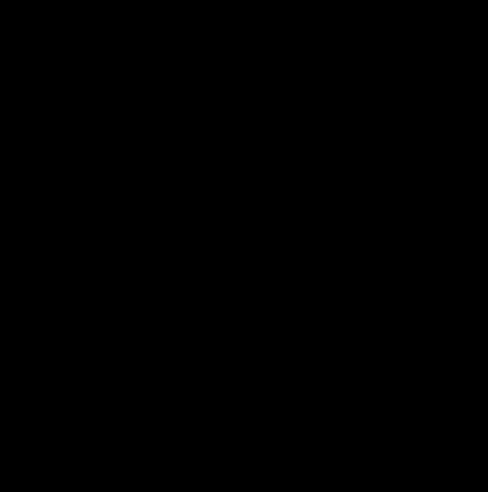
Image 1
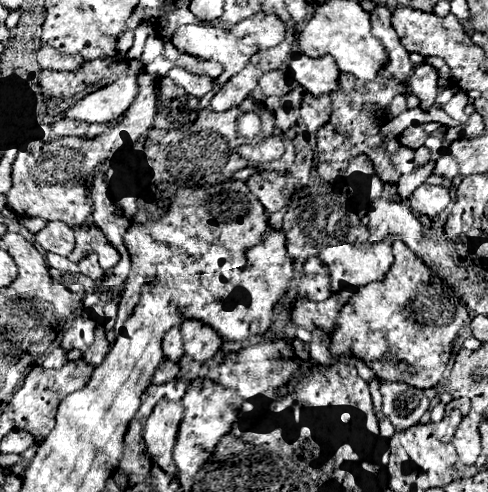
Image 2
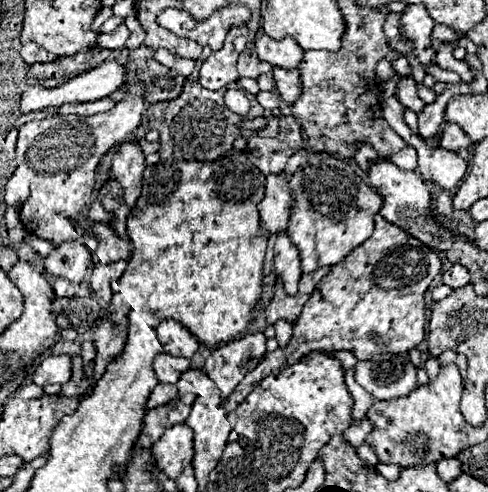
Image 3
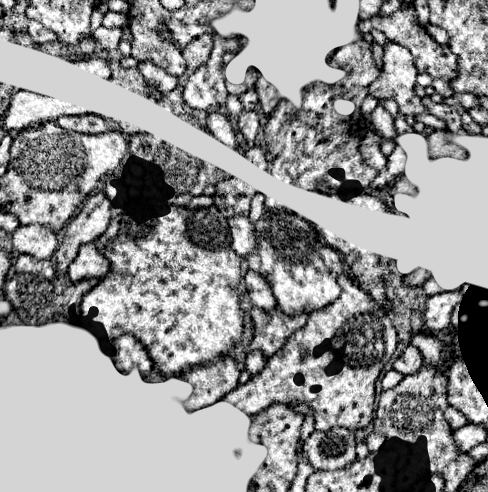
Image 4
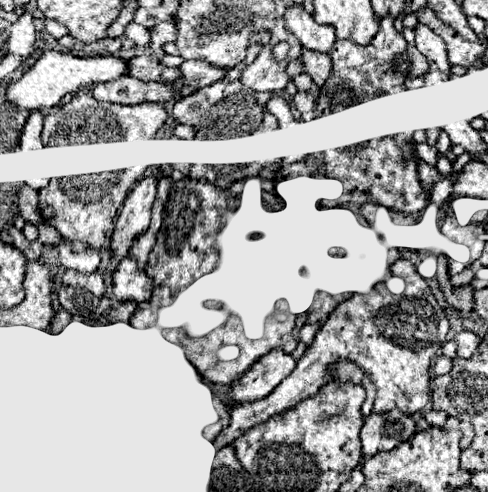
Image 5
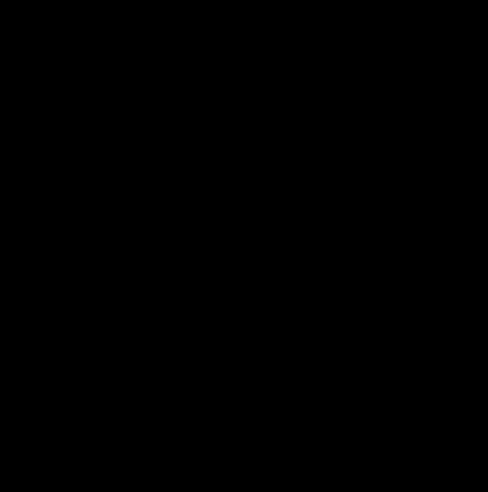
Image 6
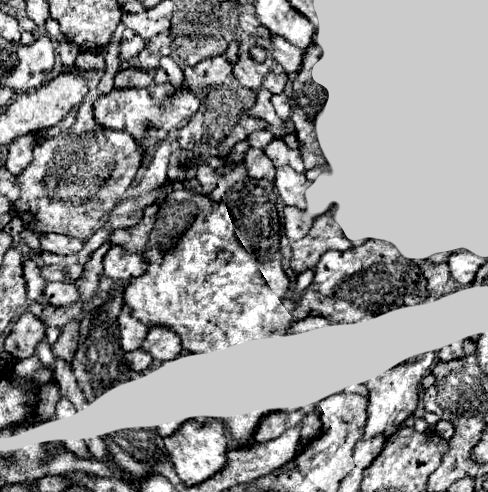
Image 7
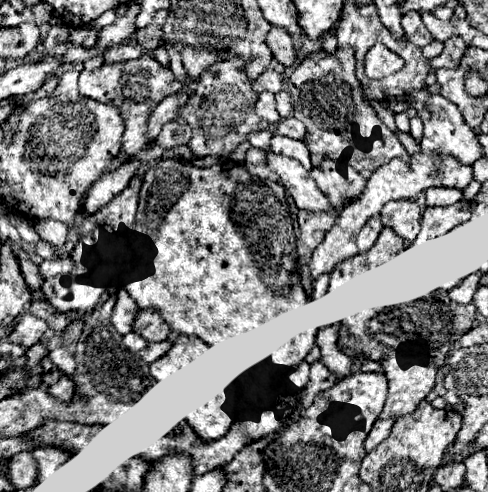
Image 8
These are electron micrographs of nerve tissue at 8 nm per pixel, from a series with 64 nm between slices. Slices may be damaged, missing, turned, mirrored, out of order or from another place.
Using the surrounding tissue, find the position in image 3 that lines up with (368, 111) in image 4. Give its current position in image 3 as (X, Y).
(385, 78)

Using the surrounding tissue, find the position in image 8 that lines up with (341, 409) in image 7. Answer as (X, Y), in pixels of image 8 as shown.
(360, 387)

